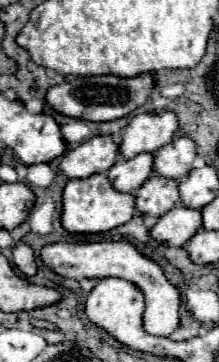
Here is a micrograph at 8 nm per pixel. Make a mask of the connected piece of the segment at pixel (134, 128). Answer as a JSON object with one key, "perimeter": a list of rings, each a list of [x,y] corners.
{"perimeter":[[[172,111],[134,115],[122,129],[122,141],[118,145],[120,155],[124,159],[132,159],[140,153],[154,153],[172,141],[176,129],[178,121]]]}

